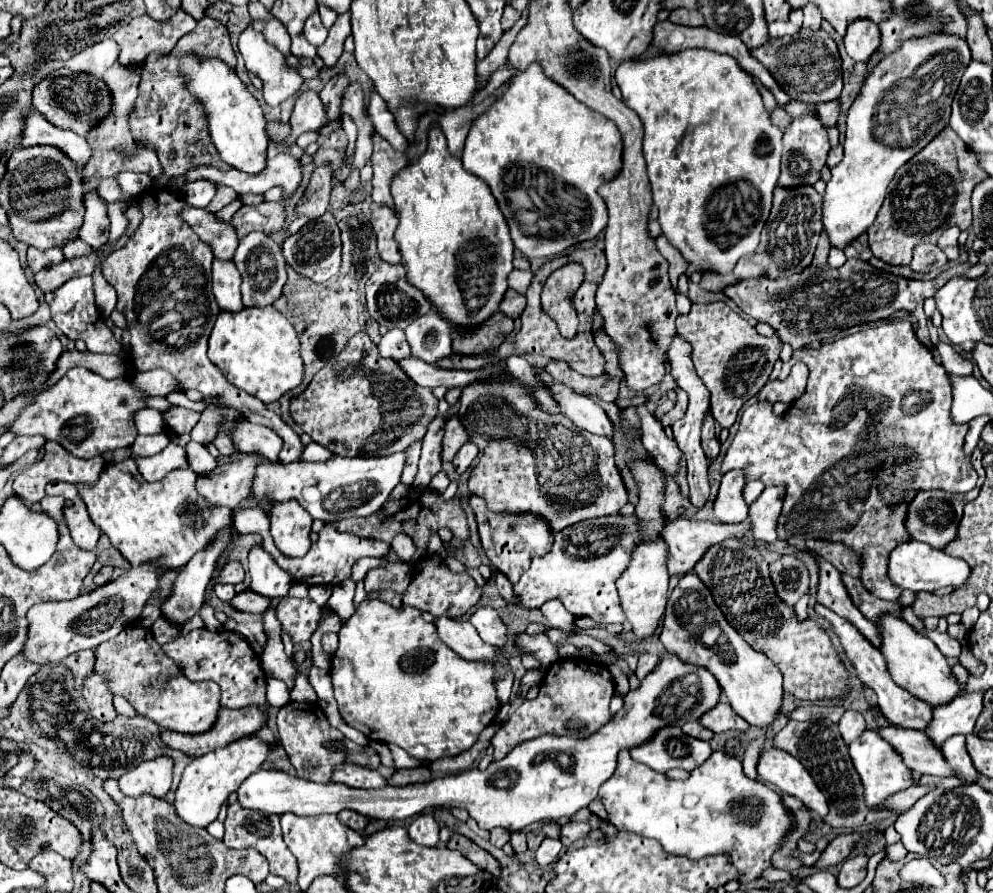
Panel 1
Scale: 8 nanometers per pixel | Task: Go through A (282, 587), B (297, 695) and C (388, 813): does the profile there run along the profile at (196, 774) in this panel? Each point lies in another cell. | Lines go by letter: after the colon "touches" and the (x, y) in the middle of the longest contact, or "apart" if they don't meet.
A: apart
B: apart
C: touches (246, 778)

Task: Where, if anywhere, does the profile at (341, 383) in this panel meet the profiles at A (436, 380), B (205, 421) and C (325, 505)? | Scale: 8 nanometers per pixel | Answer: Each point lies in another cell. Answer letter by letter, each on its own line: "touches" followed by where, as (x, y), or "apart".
A: touches (410, 378)
B: apart
C: touches (368, 455)

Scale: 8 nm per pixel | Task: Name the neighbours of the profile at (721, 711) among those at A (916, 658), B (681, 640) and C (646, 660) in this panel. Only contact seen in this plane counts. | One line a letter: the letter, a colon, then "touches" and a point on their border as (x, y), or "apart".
A: apart
B: touches (738, 714)
C: apart

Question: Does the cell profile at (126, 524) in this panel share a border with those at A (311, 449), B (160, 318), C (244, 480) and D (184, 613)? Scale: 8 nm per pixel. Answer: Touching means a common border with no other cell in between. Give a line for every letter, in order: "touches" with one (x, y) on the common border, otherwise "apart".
A: apart
B: apart
C: touches (205, 499)
D: touches (205, 547)

